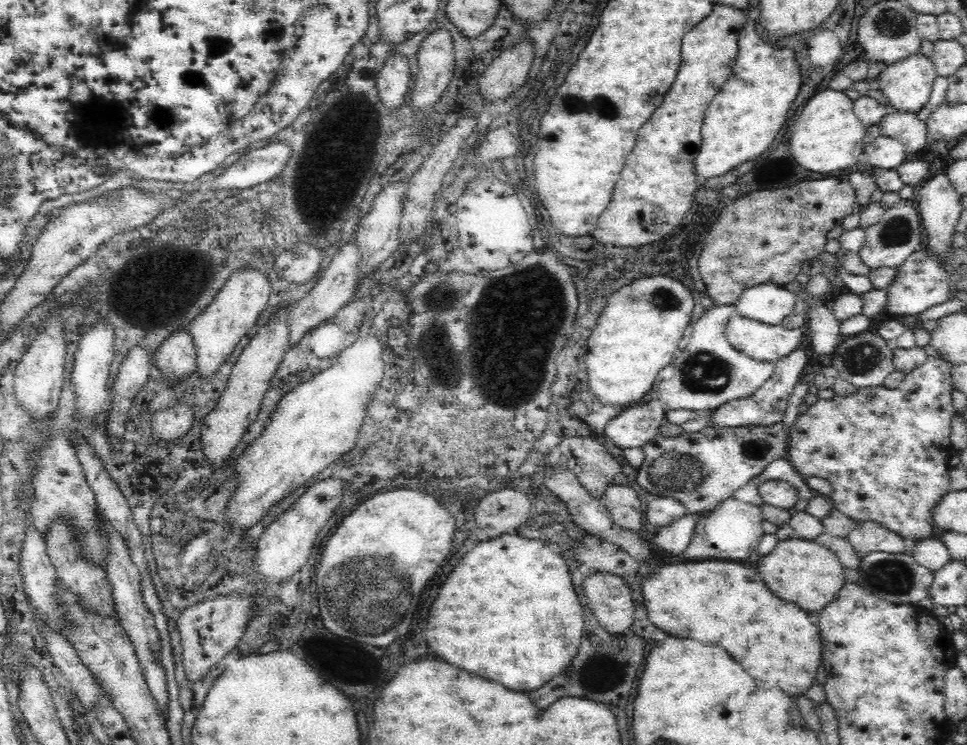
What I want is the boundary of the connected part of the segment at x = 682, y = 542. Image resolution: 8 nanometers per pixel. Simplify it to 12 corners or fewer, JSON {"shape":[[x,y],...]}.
{"shape":[[686,514],[651,539],[676,556],[695,535],[702,514]]}

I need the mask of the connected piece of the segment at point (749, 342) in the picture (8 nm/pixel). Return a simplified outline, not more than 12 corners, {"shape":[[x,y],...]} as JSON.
{"shape":[[734,314],[726,341],[755,361],[796,350],[804,328]]}

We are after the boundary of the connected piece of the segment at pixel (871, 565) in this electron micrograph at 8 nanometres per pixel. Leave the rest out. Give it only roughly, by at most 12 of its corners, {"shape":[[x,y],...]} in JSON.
{"shape":[[869,552],[857,584],[898,605],[929,597],[933,571],[907,553]]}

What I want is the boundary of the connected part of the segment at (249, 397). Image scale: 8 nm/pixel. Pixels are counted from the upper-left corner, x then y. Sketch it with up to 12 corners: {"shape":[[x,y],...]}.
{"shape":[[289,306],[249,340],[202,418],[208,464],[223,467],[256,420],[289,346]]}

